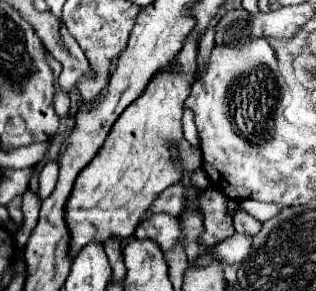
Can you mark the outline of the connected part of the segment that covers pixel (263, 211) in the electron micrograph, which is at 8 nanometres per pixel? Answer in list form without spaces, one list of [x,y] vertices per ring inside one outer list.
[[[247,199],[247,201],[241,201],[241,209],[249,215],[253,215],[259,223],[265,223],[267,219],[271,219],[279,207],[273,205],[273,203],[261,203],[261,201],[253,201],[253,199]]]

